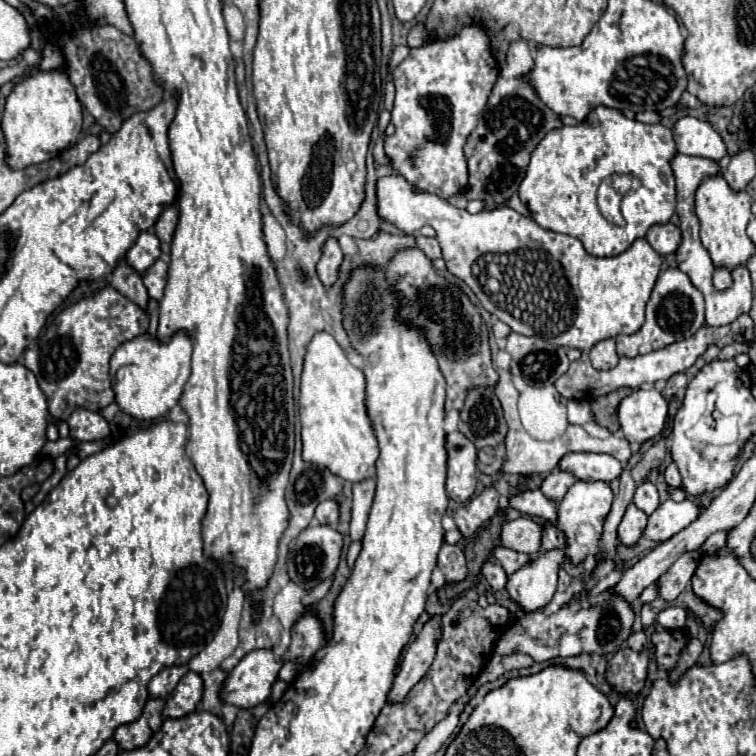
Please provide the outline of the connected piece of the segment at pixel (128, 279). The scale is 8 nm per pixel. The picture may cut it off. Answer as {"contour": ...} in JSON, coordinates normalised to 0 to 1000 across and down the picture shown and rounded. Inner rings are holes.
{"contour":[[[160,347],[152,360],[147,362],[147,378],[152,384],[157,384],[163,392],[168,392],[176,402],[181,402],[187,410],[194,413],[194,402],[197,402],[197,392],[194,384],[189,378],[189,368],[165,347]]]}

